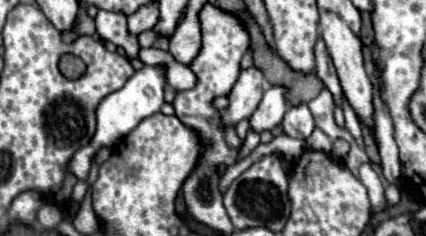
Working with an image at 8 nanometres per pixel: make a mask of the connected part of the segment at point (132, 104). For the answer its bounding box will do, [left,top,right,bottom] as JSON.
[65,67,167,179]

